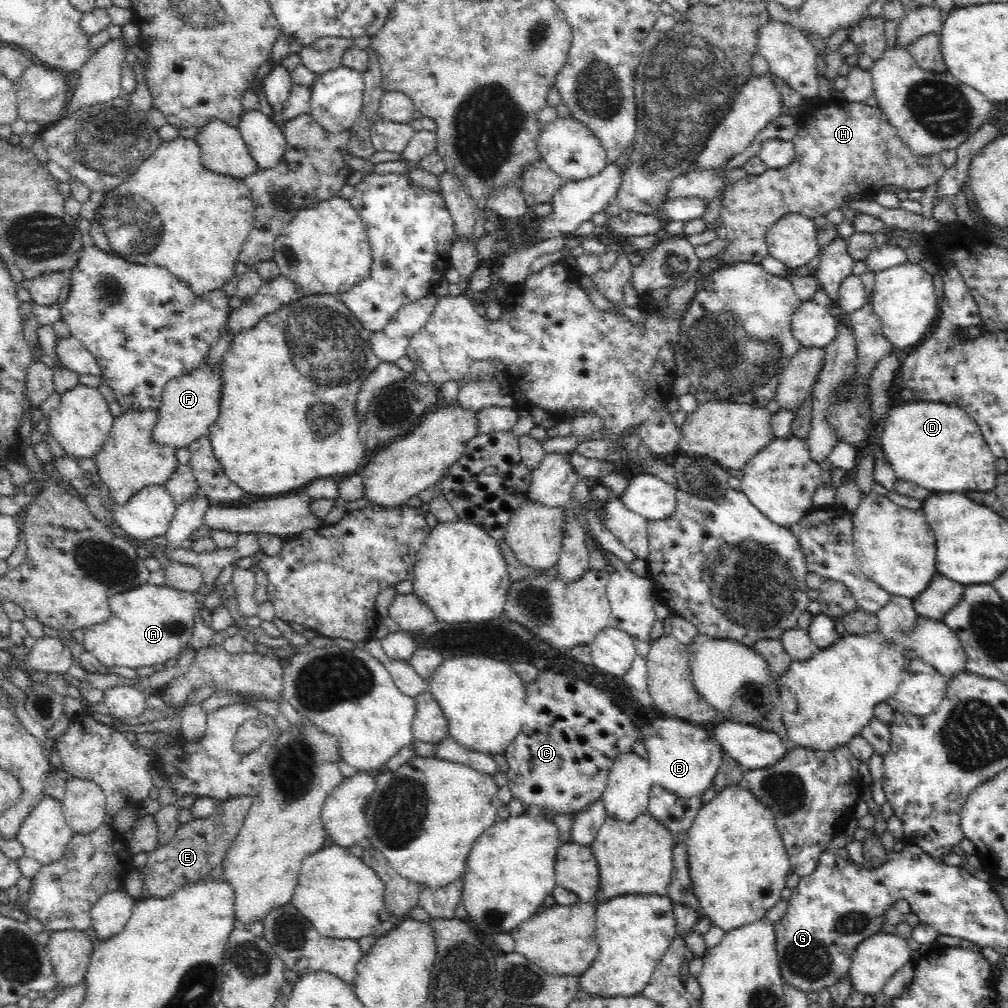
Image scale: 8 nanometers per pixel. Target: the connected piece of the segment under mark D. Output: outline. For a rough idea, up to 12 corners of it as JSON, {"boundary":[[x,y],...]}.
{"boundary":[[897,405],[882,450],[929,492],[994,489],[996,458],[956,405]]}

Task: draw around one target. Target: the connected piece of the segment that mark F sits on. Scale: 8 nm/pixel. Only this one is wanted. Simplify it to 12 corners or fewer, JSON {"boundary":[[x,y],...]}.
{"boundary":[[220,364],[164,387],[153,440],[187,448],[220,412]]}

